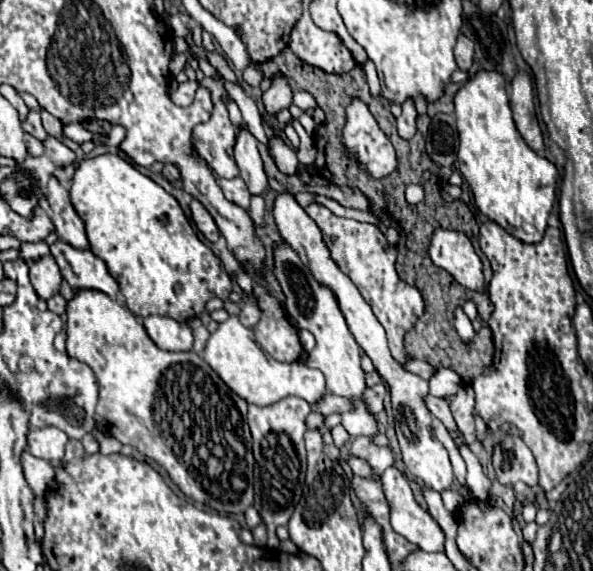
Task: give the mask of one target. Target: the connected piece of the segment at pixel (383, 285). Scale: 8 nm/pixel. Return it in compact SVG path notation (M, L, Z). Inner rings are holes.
M309 204L305 208L305 212L321 228L323 240L331 250L331 258L337 262L341 272L353 280L353 284L357 286L357 290L361 292L365 302L373 308L373 314L377 316L377 320L383 324L385 332L387 332L391 356L399 364L403 364L407 360L407 356L403 352L403 336L407 330L413 328L417 318L423 314L423 298L417 288L409 286L407 282L403 282L397 276L397 272L395 272L397 250L387 246L383 232L375 224L361 224L355 220L339 218L321 204Z

